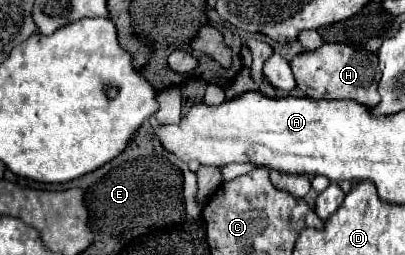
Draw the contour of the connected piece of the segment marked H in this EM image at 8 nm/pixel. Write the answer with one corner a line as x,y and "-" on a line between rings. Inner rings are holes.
324,43
314,51
298,53
292,63
292,73
298,83
298,89
306,97
314,99
352,99
364,103
366,107
378,105
378,57
376,53
360,51
348,45

